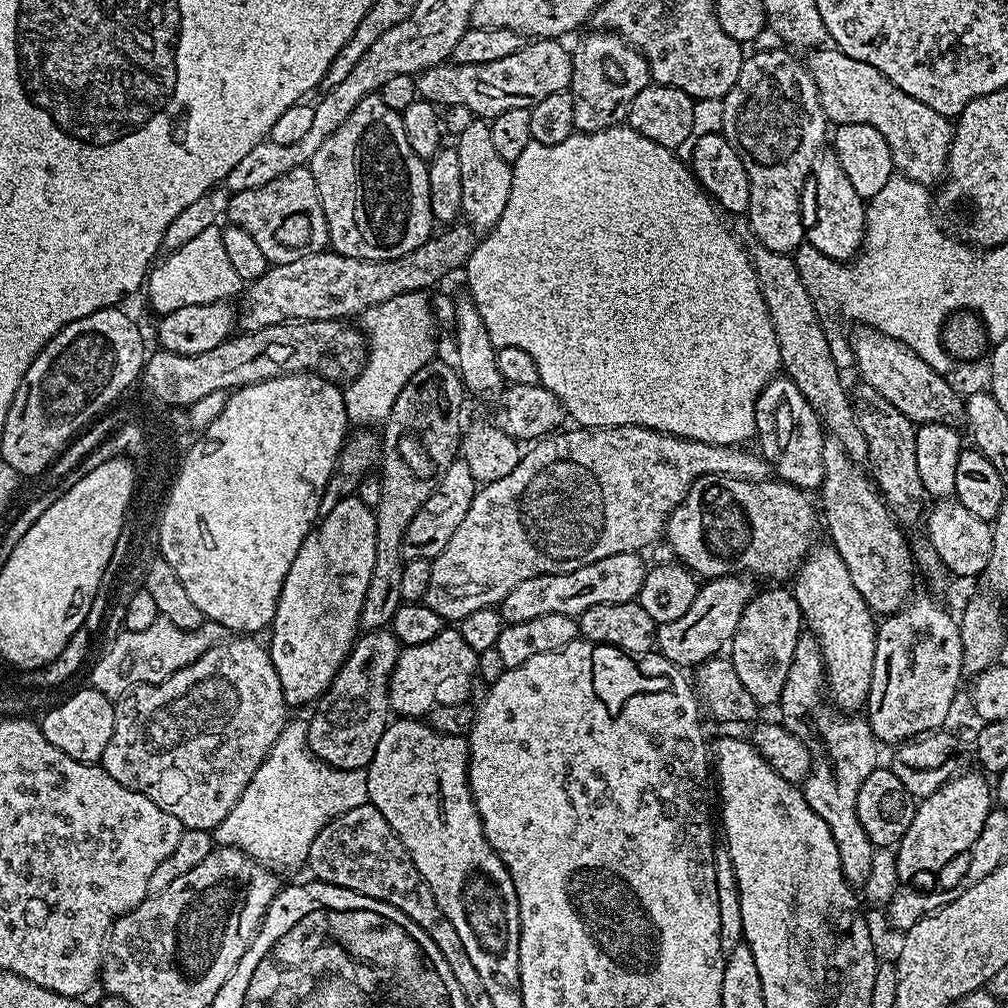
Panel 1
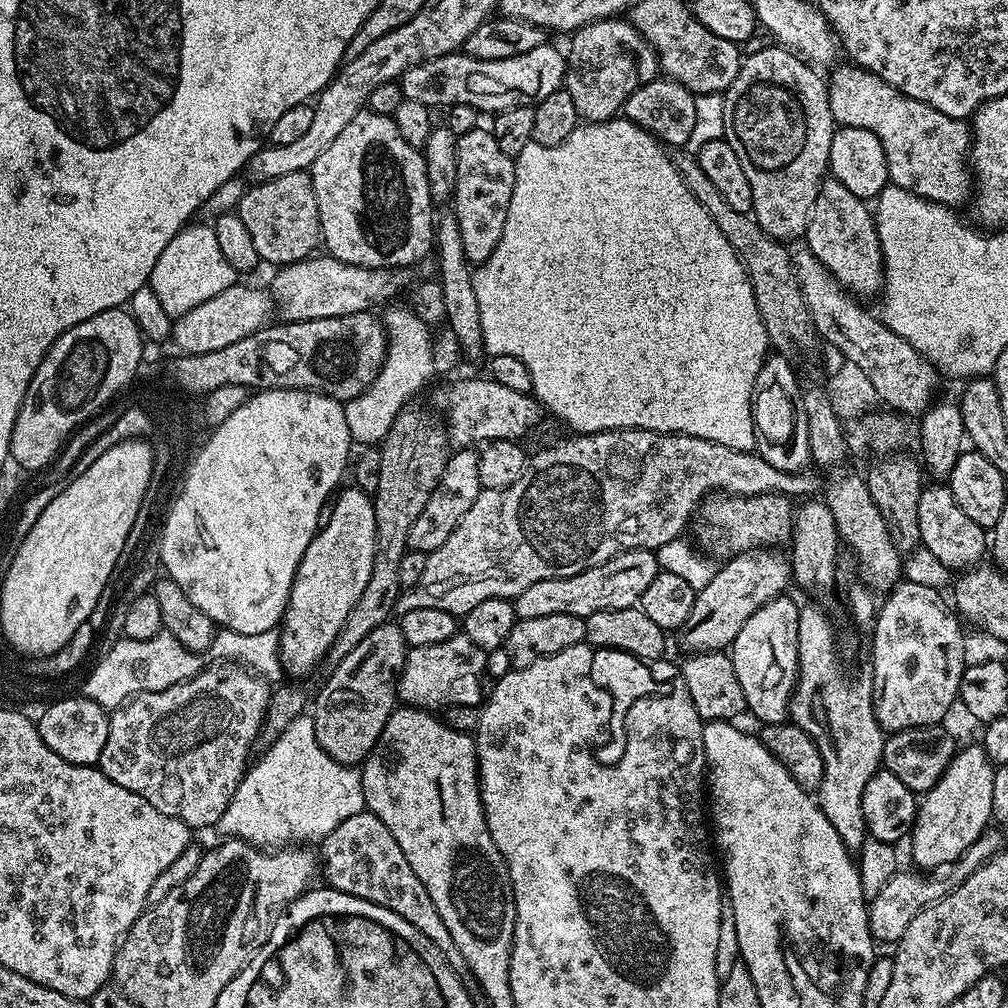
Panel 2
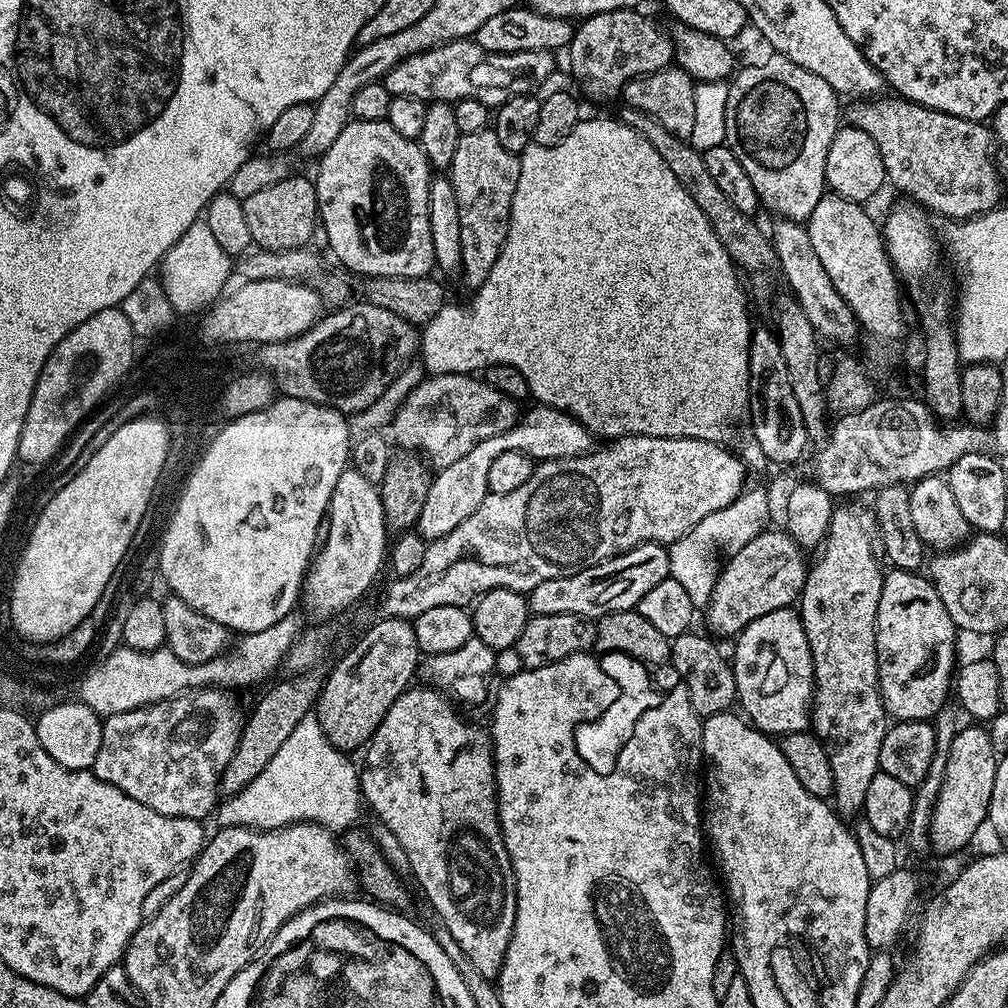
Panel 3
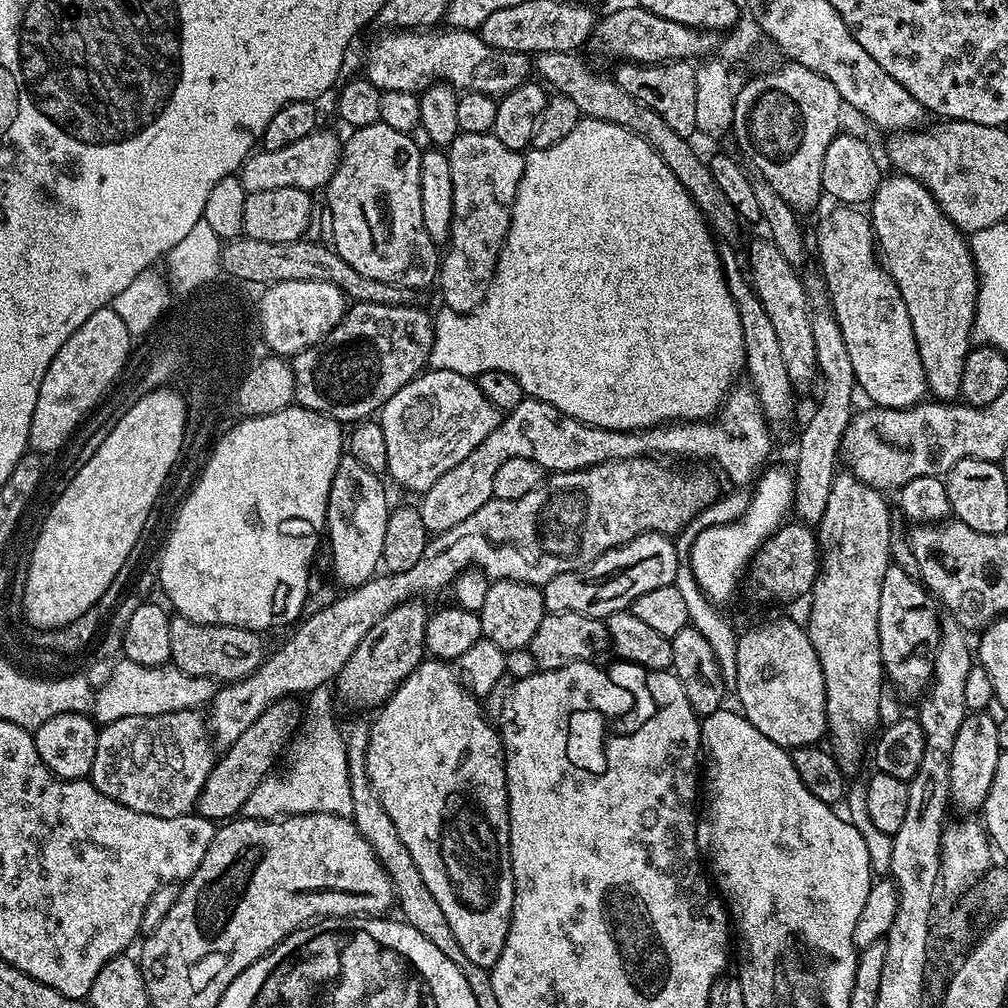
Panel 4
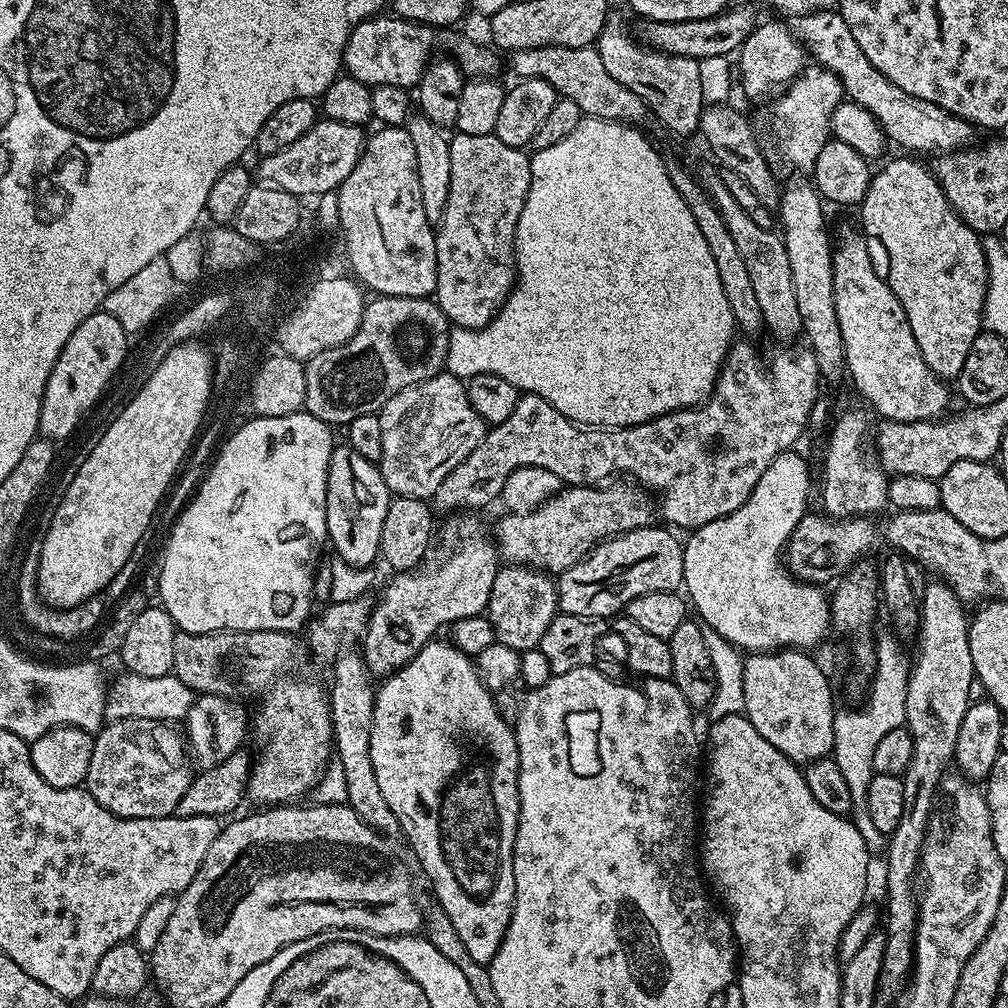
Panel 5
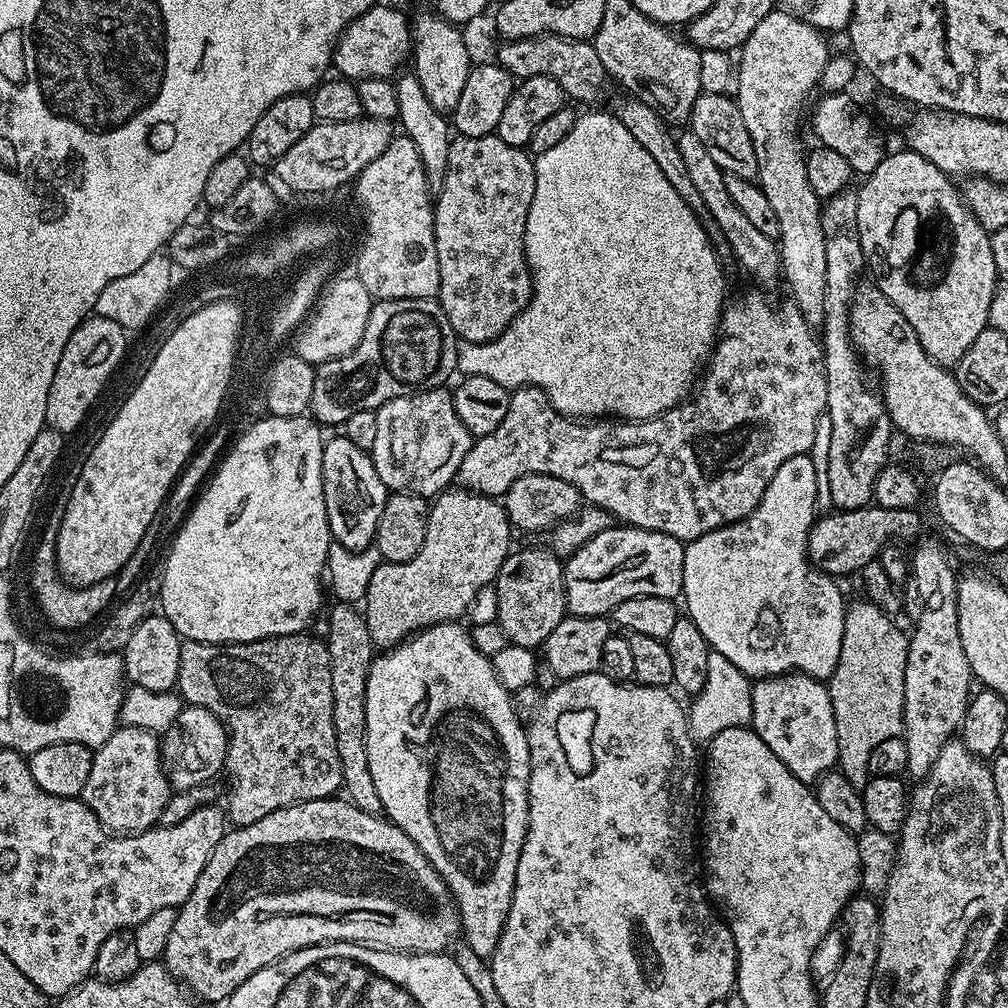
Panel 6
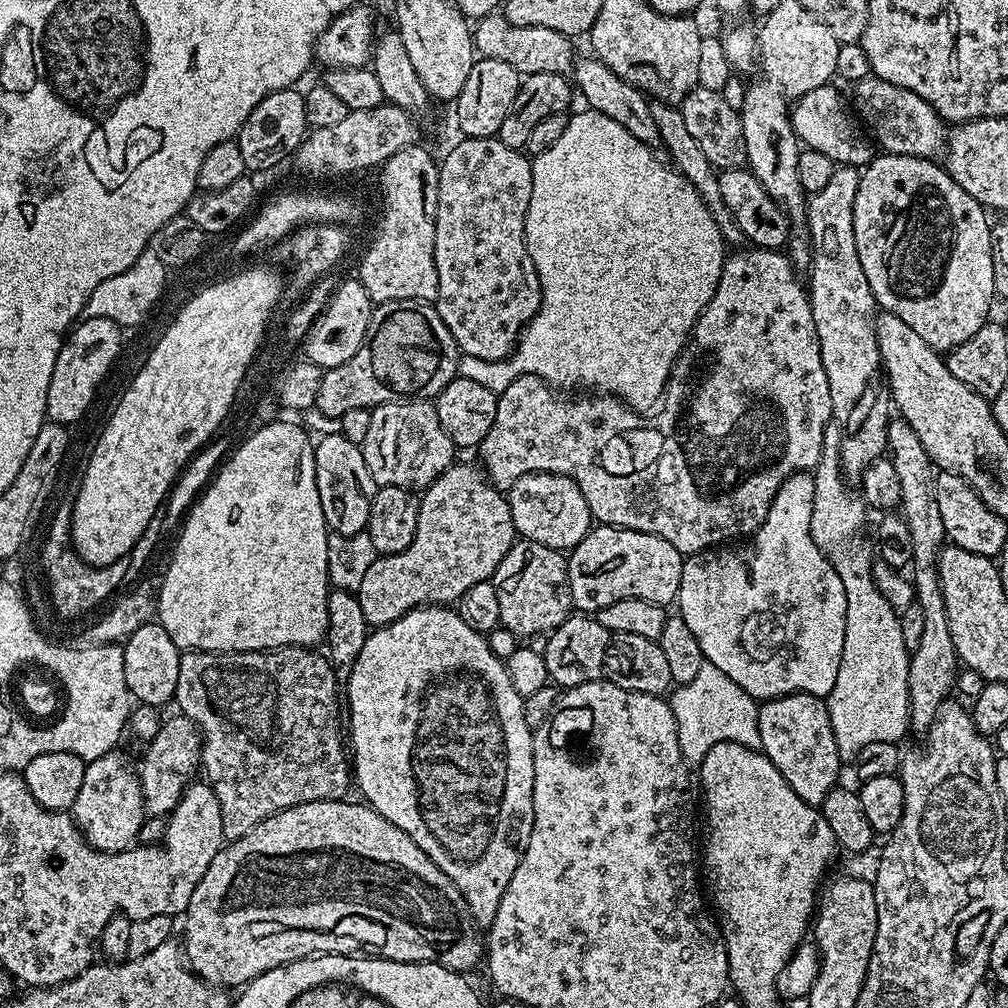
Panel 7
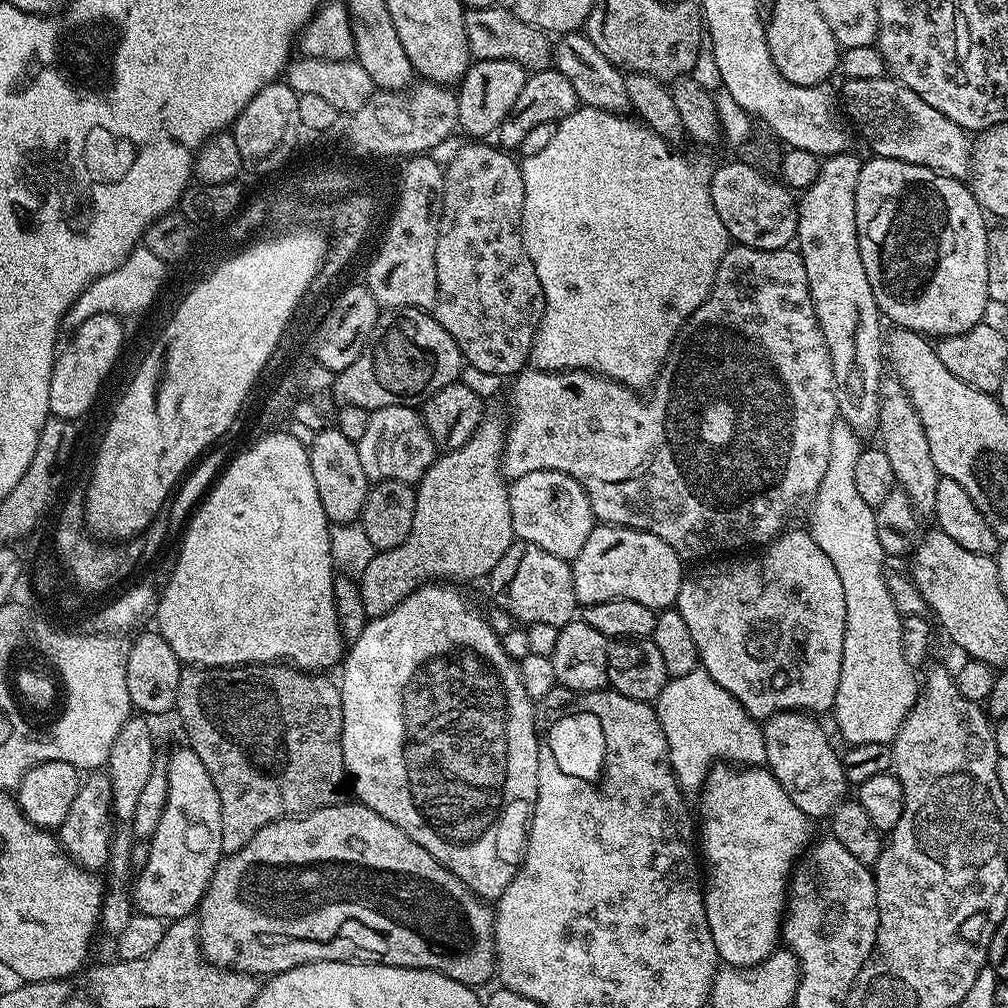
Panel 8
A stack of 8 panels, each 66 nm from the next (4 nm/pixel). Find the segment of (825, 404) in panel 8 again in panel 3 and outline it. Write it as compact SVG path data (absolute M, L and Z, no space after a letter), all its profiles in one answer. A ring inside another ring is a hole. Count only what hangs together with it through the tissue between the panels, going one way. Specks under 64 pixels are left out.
M532 406L529 412L525 411L510 430L498 434L494 438L486 438L478 442L458 458L458 462L450 462L450 466L439 469L433 475L432 485L426 494L426 502L422 502L422 514L418 514L415 531L425 542L431 542L438 538L446 538L454 526L462 526L478 506L490 493L488 490L488 478L490 476L490 465L498 454L517 452L526 454L533 462L541 460L561 460L571 456L581 456L593 451L593 433L589 432L583 424L568 413L557 408L545 408L543 406Z

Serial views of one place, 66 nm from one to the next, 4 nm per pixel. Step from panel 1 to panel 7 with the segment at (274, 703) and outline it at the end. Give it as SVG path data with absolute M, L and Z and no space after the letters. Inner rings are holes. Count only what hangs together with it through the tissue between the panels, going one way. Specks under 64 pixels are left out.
M120 750L102 754L87 761L82 774L82 787L74 798L70 815L88 843L100 852L123 852L135 841L146 813L144 795L137 769L128 765Z

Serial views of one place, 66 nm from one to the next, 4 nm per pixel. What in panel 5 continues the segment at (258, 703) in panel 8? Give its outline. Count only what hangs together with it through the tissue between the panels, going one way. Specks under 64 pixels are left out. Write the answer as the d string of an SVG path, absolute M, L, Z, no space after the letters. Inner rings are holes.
M258 630L257 632L211 632L210 634L190 634L189 632L182 632L177 631L176 637L174 638L174 666L172 667L172 672L174 675L177 676L182 682L186 682L186 686L190 686L192 688L193 693L196 694L203 694L205 696L226 696L229 698L239 698L241 701L248 702L248 699L251 698L251 696L264 696L264 701L260 704L260 713L255 713L254 716L254 736L256 732L256 744L260 749L257 750L257 752L254 752L254 763L251 765L251 776L249 778L248 782L248 790L247 790L247 799L249 801L253 800L253 805L256 806L284 806L287 805L289 802L296 802L301 799L300 796L303 794L303 792L311 793L313 789L315 789L316 784L318 781L320 781L320 777L323 776L325 768L328 767L330 761L333 759L334 756L334 745L332 742L332 719L330 718L330 706L328 705L328 692L326 691L325 685L324 688L322 685L319 684L316 680L307 680L304 676L292 676L292 671L295 670L296 667L300 664L300 648L302 652L302 644L300 641L300 644L298 641L296 641L297 637L293 635L293 633L290 632L275 632L274 630Z

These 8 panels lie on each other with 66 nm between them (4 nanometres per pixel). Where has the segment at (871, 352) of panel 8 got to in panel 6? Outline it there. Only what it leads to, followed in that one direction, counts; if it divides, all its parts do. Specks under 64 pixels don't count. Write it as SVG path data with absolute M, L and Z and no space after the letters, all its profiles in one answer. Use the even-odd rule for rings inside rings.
M845 190L823 201L820 217L822 234L826 242L826 310L822 325L822 347L824 350L824 369L826 370L826 394L828 406L826 415L830 418L830 458L826 478L830 478L830 498L837 509L849 512L855 508L866 508L873 503L874 482L885 464L889 463L888 443L892 440L894 429L892 420L884 405L881 393L868 385L862 357L852 345L852 333L848 331L848 311L852 309L852 297L858 291L856 271L865 267L864 251L858 234L858 198L856 192Z

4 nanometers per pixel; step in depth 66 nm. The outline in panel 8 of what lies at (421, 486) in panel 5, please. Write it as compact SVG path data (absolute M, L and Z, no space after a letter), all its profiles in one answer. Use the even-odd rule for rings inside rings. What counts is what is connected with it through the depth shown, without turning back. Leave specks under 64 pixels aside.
M395 404L375 409L366 422L366 434L355 441L358 459L369 481L400 480L404 484L418 482L438 455L438 445L428 433L424 417L415 407Z

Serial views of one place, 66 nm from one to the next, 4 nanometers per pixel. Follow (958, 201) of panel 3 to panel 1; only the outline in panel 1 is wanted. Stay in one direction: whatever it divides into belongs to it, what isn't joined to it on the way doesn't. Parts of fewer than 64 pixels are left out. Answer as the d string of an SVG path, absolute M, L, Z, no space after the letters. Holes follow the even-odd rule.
M820 46L809 52L812 53L809 54L808 60L806 59L806 67L814 78L820 105L829 125L874 126L874 130L878 130L878 134L882 134L882 138L886 138L890 146L892 166L897 173L929 186L939 185L945 179L948 170L948 151L952 145L954 131L953 121L949 117L938 114L938 110L930 110L930 106L926 106L926 102L918 102L918 98L910 98L910 94L906 94L906 90L898 90L898 86L894 86L894 82L890 82L886 74L874 70L874 66L866 62L858 62L858 58L850 58L850 54L840 51L835 46Z

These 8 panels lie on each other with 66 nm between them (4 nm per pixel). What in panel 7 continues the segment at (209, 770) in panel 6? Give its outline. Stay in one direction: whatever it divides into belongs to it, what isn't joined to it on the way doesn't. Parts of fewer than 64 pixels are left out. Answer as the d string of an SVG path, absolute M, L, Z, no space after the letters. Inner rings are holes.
M175 714L163 721L160 728L154 734L154 738L147 741L144 752L144 762L140 765L138 775L142 794L144 795L144 811L148 816L165 816L176 811L176 803L184 794L192 776L201 767L200 759L200 733L196 730L196 724L190 722L182 714Z

